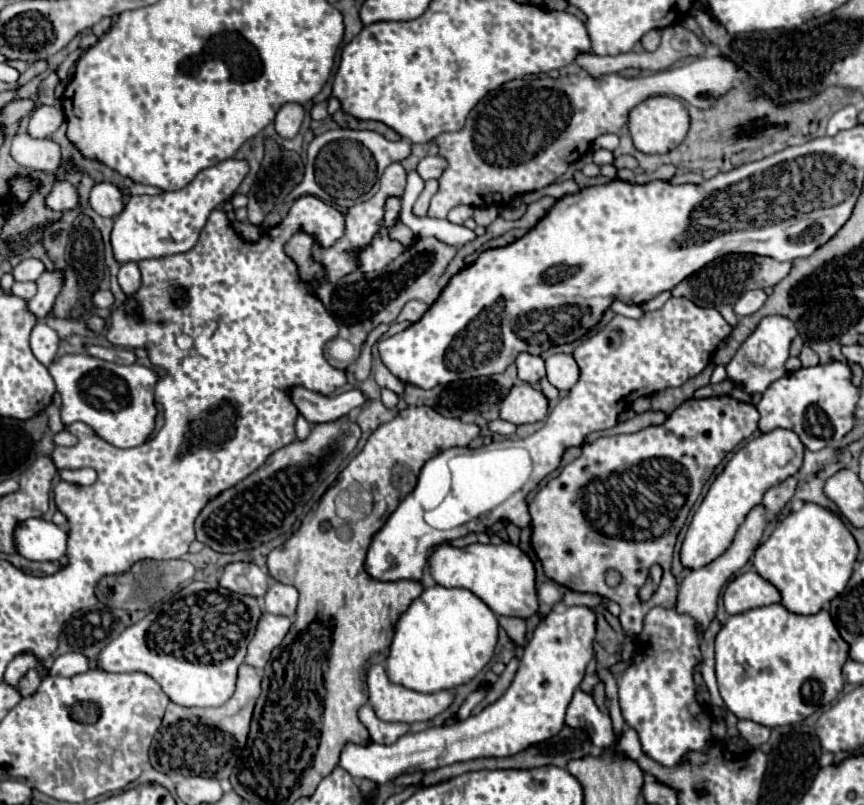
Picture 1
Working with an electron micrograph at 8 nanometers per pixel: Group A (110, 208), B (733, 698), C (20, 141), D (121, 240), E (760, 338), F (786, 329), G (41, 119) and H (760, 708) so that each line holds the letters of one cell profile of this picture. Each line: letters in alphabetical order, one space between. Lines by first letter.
A
B H
C
D
E F
G

